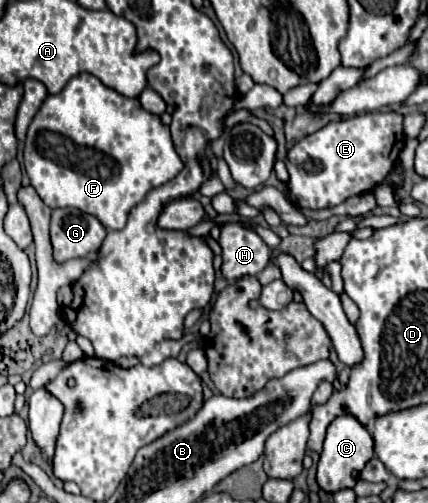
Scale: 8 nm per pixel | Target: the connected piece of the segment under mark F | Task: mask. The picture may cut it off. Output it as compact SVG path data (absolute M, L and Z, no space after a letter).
M82 72L40 106L26 132L24 168L46 206L72 206L94 214L108 230L120 230L128 212L152 188L172 180L184 162L160 116L144 110L138 98L122 96Z

